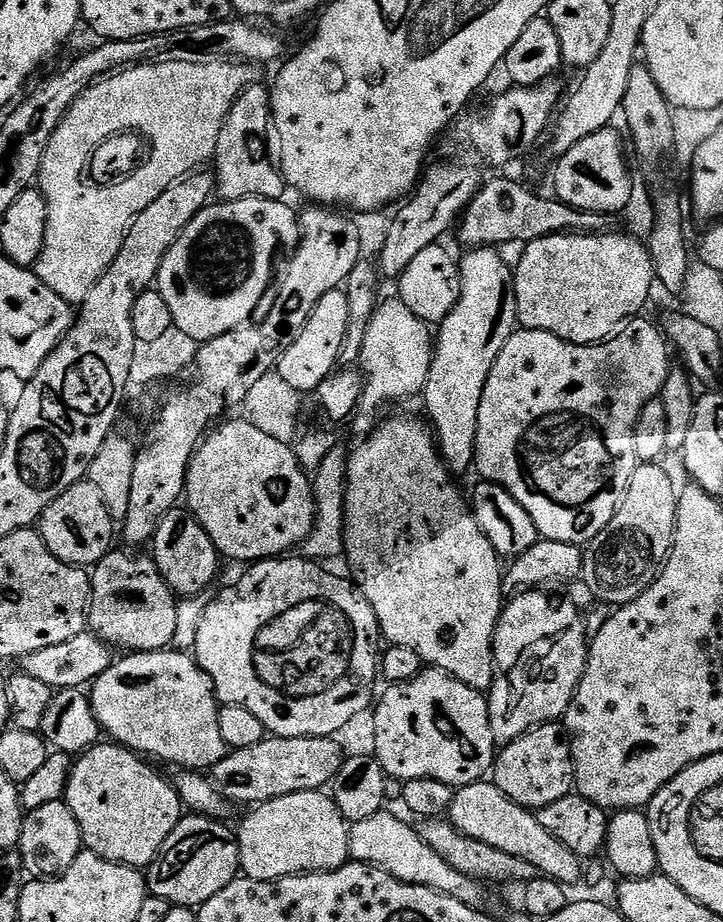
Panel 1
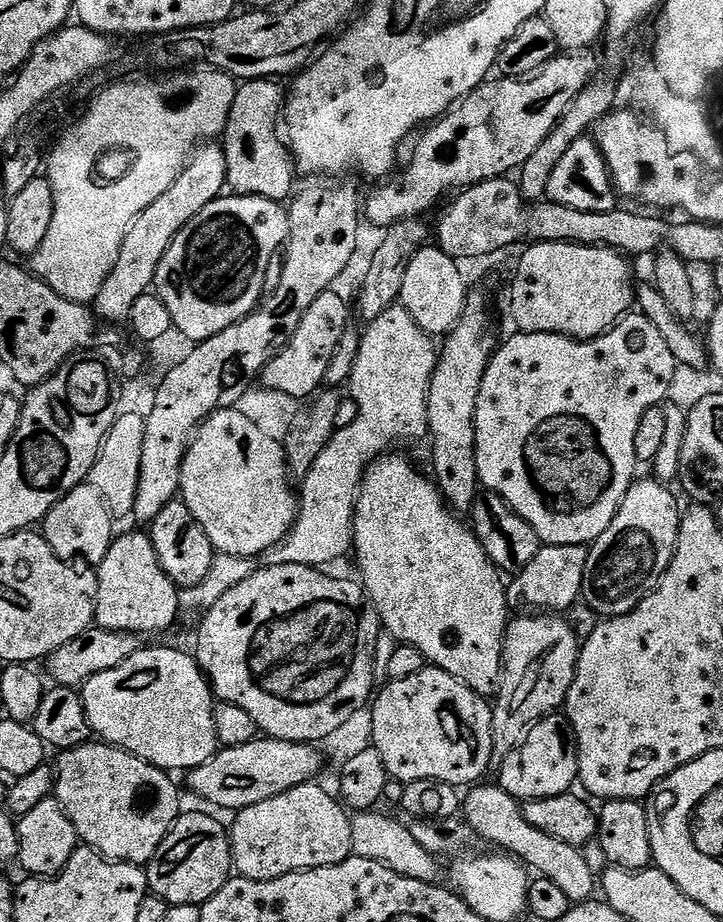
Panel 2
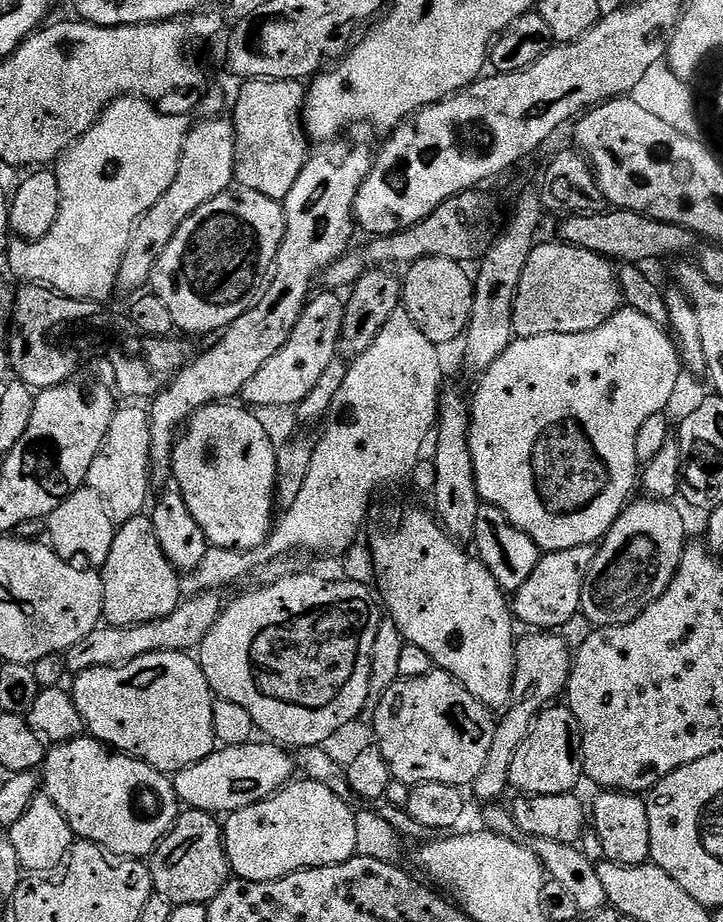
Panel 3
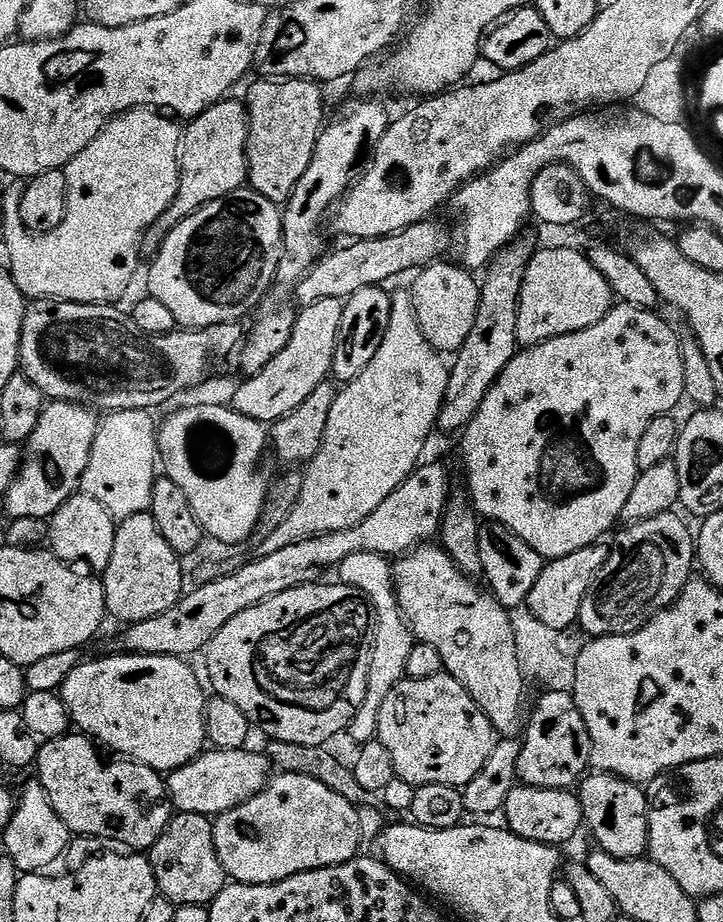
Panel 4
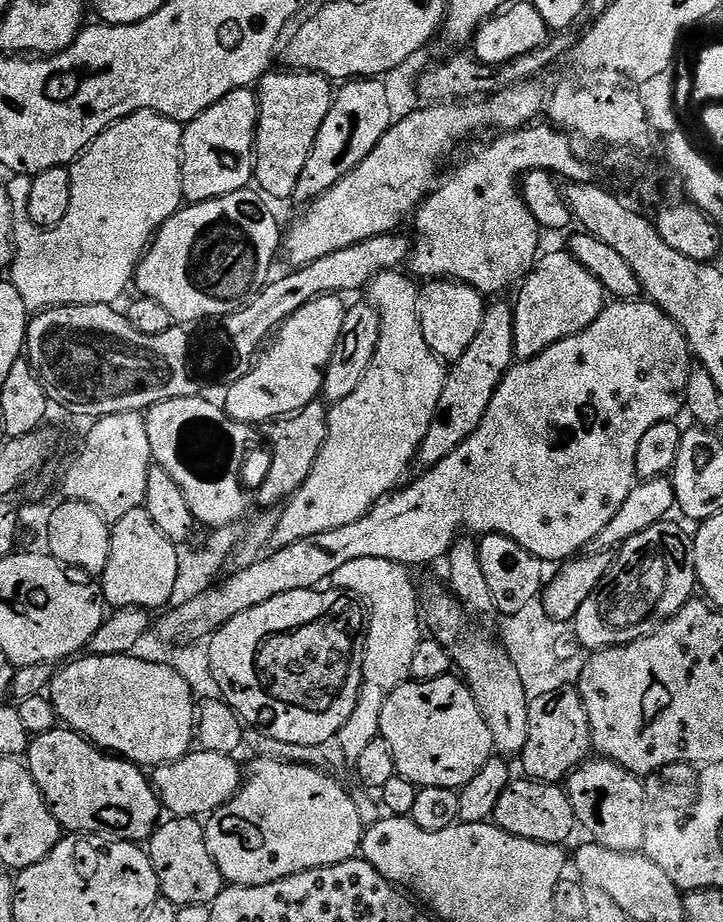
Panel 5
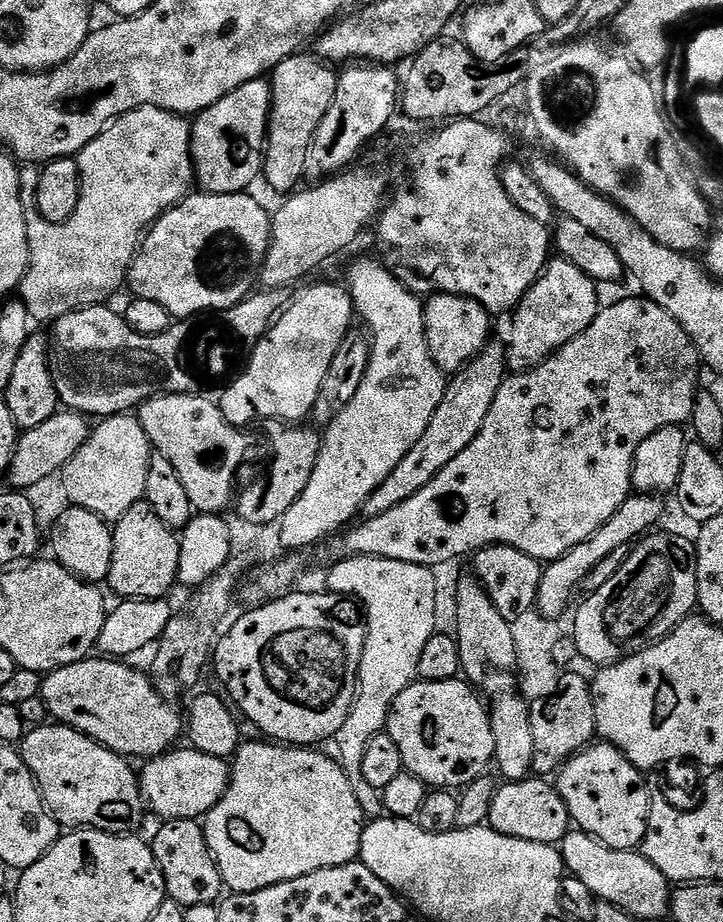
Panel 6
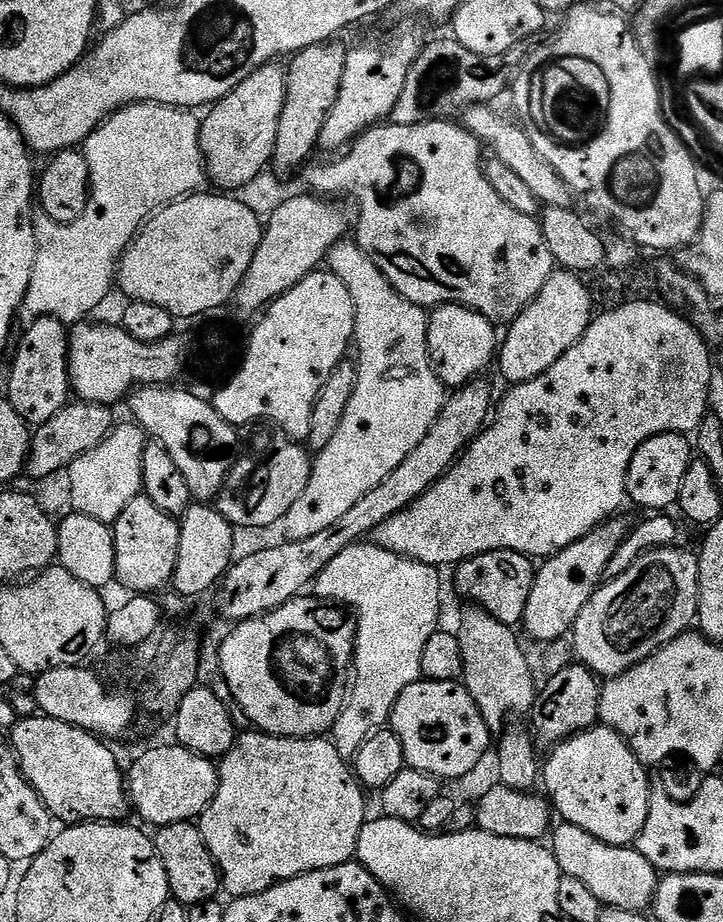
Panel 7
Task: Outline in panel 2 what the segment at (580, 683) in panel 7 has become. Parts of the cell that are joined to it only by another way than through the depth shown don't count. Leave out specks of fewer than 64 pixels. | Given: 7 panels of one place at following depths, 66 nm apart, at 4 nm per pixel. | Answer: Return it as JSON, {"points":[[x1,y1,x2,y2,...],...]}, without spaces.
{"points":[[567,715,545,716,535,724,530,734,508,756,499,761,500,780,498,786,506,790,515,800,545,800,555,796,566,796,577,787,580,771,576,753,576,735]]}

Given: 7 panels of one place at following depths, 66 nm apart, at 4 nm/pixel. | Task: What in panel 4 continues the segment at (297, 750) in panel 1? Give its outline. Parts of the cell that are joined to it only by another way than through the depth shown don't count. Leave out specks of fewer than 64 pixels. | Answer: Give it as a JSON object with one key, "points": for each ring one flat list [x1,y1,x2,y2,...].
{"points":[[244,748,225,752,208,750,197,760,167,773,166,787,173,809,177,813,189,812,215,818,221,812,229,812,230,809,242,806,250,798,254,798,268,784,274,765,263,751,248,751]]}

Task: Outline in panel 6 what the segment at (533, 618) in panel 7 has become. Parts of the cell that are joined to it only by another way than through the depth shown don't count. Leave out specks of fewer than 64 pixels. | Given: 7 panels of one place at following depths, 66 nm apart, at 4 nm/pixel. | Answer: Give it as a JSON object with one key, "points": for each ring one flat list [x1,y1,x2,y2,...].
{"points":[[633,494,628,497,628,501,619,508,606,522,606,526,598,526,586,542,578,542,574,550,570,550,566,555,551,561,541,571,540,585,538,586,538,598,536,599,535,610,548,620,559,621,563,612,567,610,568,603,572,600,572,595,581,591,584,579,602,562,609,554,614,554,618,546,632,546,641,538,649,535,657,527,656,524,664,516,664,504,659,495,656,494]]}

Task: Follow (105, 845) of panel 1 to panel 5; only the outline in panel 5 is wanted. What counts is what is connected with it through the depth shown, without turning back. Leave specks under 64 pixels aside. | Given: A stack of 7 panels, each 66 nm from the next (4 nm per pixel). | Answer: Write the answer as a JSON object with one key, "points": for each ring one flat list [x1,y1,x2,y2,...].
{"points":[[67,726,33,735,26,763,65,833,99,832,118,840,147,842,161,823,160,798,153,781,144,777,145,769,131,760,105,754]]}

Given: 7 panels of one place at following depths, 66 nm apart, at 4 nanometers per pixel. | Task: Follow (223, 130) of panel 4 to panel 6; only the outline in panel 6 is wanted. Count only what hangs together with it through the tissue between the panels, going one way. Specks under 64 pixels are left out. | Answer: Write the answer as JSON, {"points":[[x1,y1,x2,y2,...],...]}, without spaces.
{"points":[[267,79,251,80,226,94,214,106,191,121,192,170,194,180,209,196,235,196,243,193,264,166,268,135,268,115,272,109,272,85]]}

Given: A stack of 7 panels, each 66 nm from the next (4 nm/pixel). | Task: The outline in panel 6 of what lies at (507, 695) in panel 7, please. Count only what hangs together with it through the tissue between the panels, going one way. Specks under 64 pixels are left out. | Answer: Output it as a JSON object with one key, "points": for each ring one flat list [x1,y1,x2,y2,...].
{"points":[[468,574,456,584,456,645,460,648,460,666,463,675,473,685,480,686,491,668,508,672,516,668,514,639,510,621,498,614,498,606,490,602,486,590,475,575]]}

